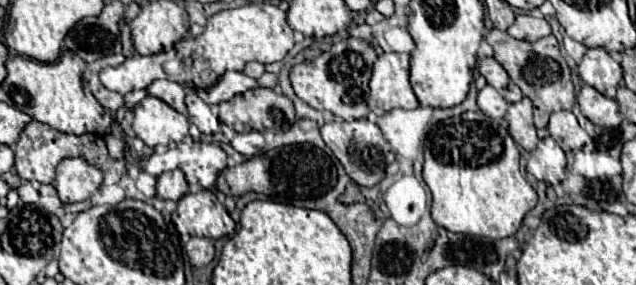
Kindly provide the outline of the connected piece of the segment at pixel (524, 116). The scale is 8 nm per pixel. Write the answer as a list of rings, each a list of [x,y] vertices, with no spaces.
[[[523,96],[521,102],[515,102],[509,106],[505,114],[508,122],[508,132],[513,136],[513,140],[523,146],[527,152],[533,152],[539,138],[535,134],[535,124],[533,124],[533,106],[531,100]]]

